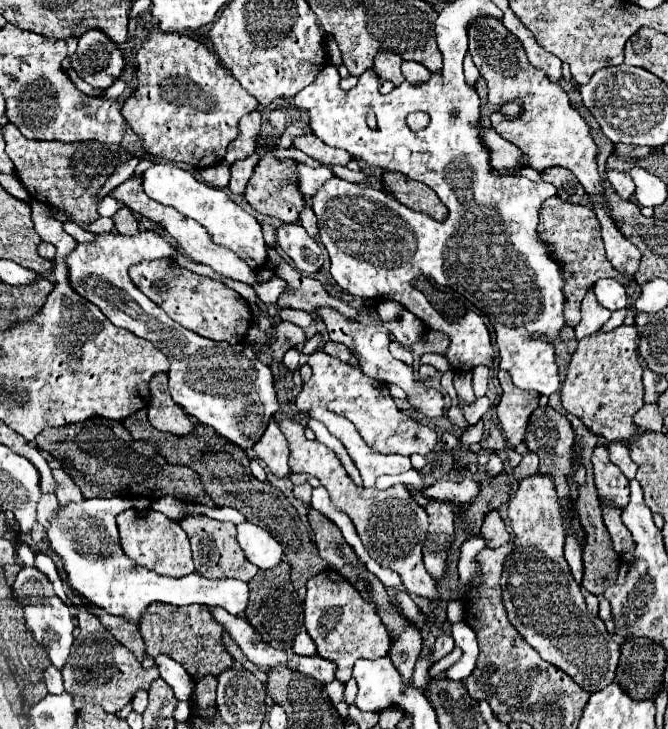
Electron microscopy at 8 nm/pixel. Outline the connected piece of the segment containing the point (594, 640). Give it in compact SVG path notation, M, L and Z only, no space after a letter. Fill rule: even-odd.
M534 474L520 482L514 498L508 502L508 520L512 528L514 552L504 562L504 576L500 580L502 586L502 604L508 612L510 624L518 630L518 634L550 664L564 670L578 682L586 692L596 692L612 684L618 658L620 644L606 632L606 626L600 618L594 618L584 602L584 594L570 574L568 562L564 560L564 526L562 512L558 506L558 498L554 492L552 478Z

